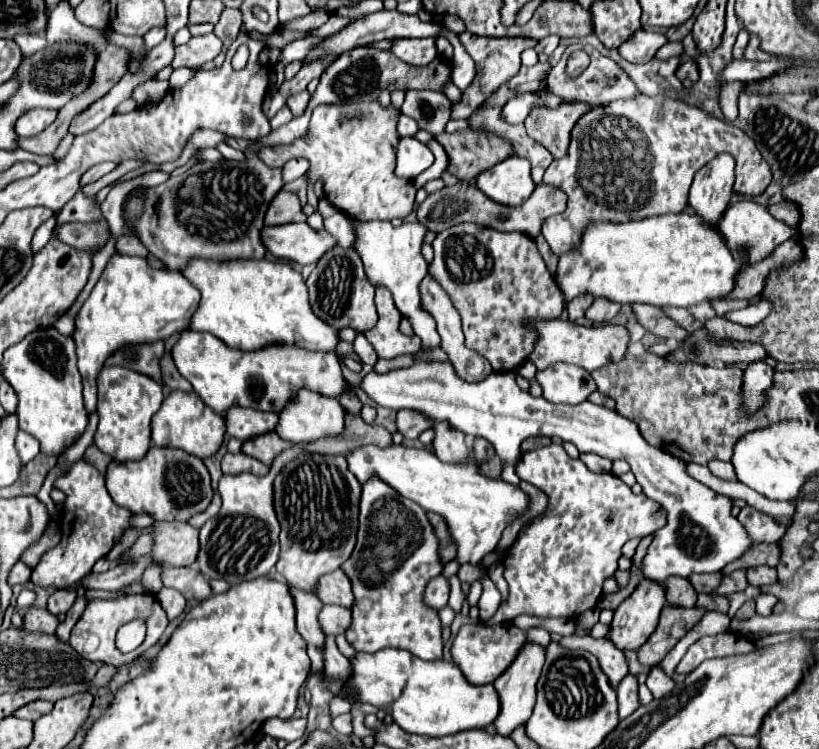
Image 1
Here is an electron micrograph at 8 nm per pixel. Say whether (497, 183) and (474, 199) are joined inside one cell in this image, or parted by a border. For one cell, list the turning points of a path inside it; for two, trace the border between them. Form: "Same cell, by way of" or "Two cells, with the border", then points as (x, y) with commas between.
Two cells, with the border (475, 185), (490, 200), (511, 207), (520, 206), (520, 204), (528, 200), (537, 185)

